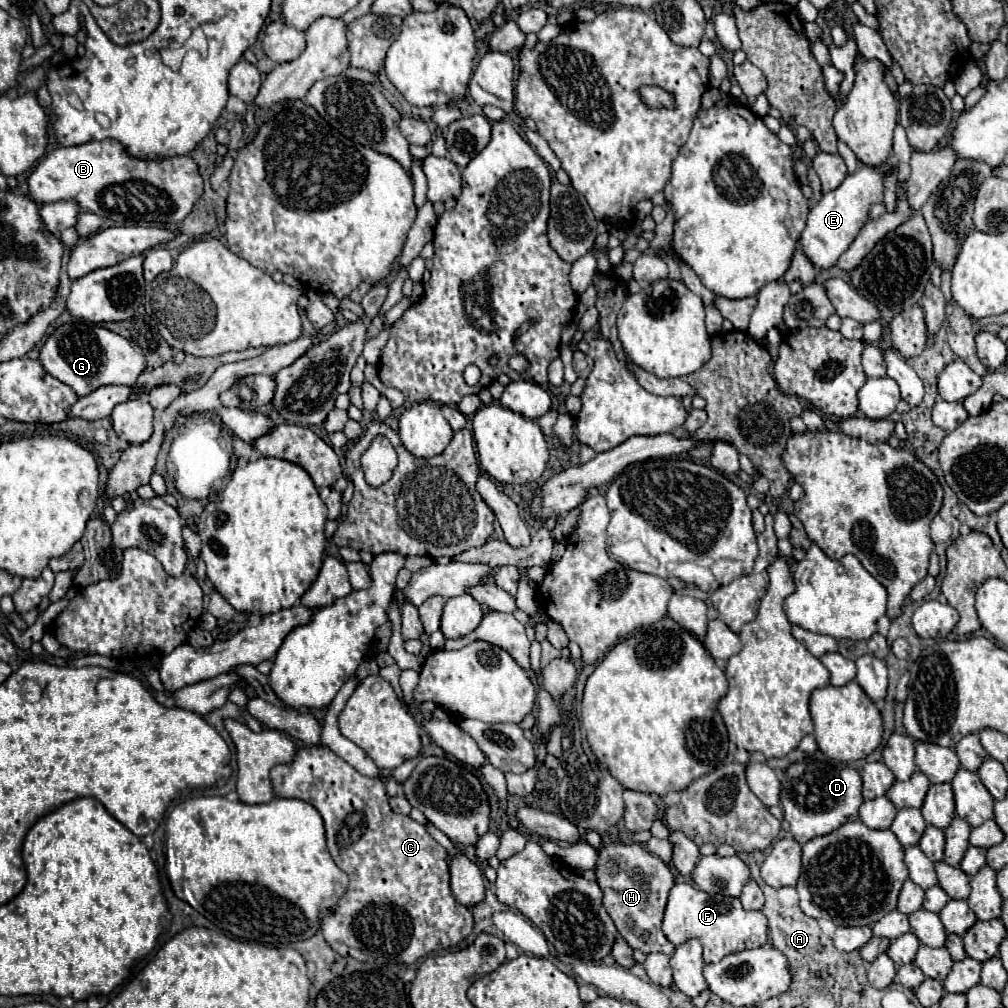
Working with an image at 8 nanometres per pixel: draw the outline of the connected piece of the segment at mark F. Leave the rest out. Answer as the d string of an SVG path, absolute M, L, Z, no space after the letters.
M682 882L670 890L662 932L674 946L690 938L698 938L704 948L704 962L718 962L728 954L762 946L768 936L768 926L766 916L760 910L744 910L738 898L708 894L688 882Z

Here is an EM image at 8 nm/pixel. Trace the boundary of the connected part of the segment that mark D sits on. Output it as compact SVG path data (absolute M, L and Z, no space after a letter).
M806 756L780 774L780 784L780 804L784 808L784 820L788 822L788 834L798 844L830 834L848 820L858 820L858 808L864 802L862 780L852 766L830 764Z

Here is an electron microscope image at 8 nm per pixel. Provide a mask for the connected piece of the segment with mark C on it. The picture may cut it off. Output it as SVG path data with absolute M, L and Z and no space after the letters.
M308 746L296 750L292 762L274 766L270 770L270 780L278 798L298 798L320 812L326 828L328 852L336 866L350 878L350 886L340 902L332 910L320 910L320 928L326 940L358 948L378 964L412 964L422 956L456 946L472 932L474 922L470 910L450 894L448 864L444 860L448 856L446 850L434 842L422 824L410 816L398 816L392 812L382 778L360 774L354 766L324 746Z

